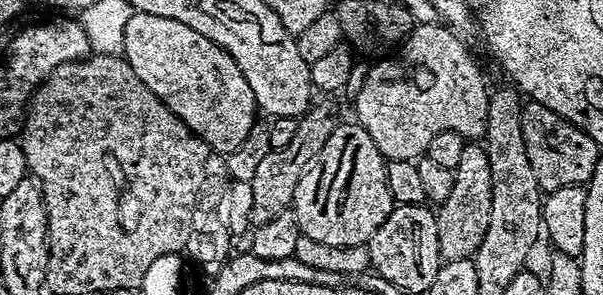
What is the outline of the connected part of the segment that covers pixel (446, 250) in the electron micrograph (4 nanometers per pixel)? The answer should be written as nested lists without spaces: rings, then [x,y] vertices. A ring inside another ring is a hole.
[[[465,144],[462,157],[454,170],[454,189],[445,202],[435,211],[438,224],[438,248],[444,262],[472,258],[478,252],[482,240],[486,240],[486,228],[490,228],[490,160],[483,145]]]

